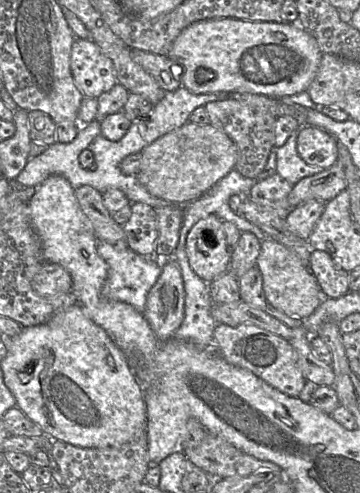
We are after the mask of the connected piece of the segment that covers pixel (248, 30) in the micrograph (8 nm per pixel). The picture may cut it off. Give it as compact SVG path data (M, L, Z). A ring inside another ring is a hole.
M218 18L186 27L167 56L181 66L182 87L192 94L247 92L282 98L307 91L323 52L315 38L297 24ZM200 69L214 72L214 79L199 83Z

